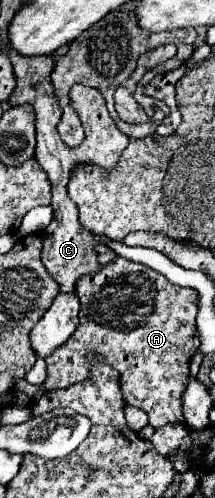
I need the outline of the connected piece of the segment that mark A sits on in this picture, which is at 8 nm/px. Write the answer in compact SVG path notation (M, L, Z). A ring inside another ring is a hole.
M125 258L115 260L115 264L107 264L107 268L95 276L85 276L79 280L79 284L75 284L75 292L81 302L79 326L65 344L55 348L45 358L47 378L43 386L47 390L57 390L91 378L91 363L87 362L87 356L90 353L103 354L103 358L121 372L125 404L141 408L149 416L149 424L153 428L167 422L183 422L181 394L189 378L189 360L199 348L199 332L195 322L199 312L199 292L171 284L163 274L151 270L149 266Z

